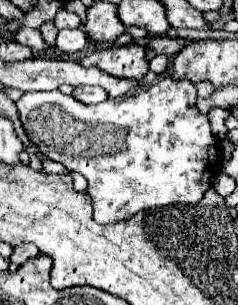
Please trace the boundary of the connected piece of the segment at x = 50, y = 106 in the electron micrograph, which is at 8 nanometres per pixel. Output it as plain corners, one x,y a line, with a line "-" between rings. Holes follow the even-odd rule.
165,76
163,80
149,86
149,90
139,90
137,94
127,94
123,98
109,98
101,104
81,104
73,96
65,96
59,90
51,92
25,92
21,100
17,102
21,124
29,136
29,140
37,146
37,150
47,156
53,162
61,162
69,172
79,172
89,182
89,196
93,198
95,206
95,220
101,224
117,222
131,218
139,210
157,208
157,206
169,206
169,204
197,204
203,194
213,184
213,178
221,172
221,150
219,140
213,136
207,114
201,114
195,106
197,100
197,88
191,82
175,80
-
45,118
77,118
77,122
85,122
85,126
109,126
109,130
121,130
125,134
125,146
117,150
117,138
113,138
113,146
97,146
97,142
89,142
89,152
81,154
61,154
57,146
49,146
49,138
45,138

